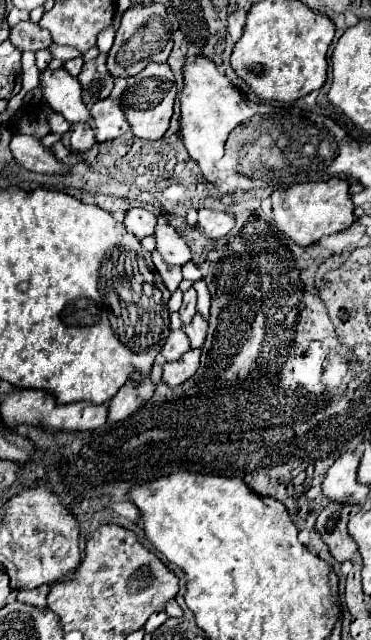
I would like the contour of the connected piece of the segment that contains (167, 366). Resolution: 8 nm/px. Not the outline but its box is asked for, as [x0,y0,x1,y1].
[162,349,200,387]

